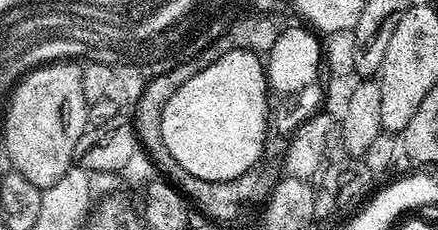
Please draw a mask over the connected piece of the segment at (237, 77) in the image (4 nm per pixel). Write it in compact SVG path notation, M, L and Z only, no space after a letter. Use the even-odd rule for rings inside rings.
M254 51L223 53L219 61L207 65L207 69L195 73L191 81L184 83L179 93L167 101L167 109L163 109L163 141L167 149L171 149L171 157L175 157L187 173L195 173L195 177L212 183L231 181L259 161L268 126L266 64Z

